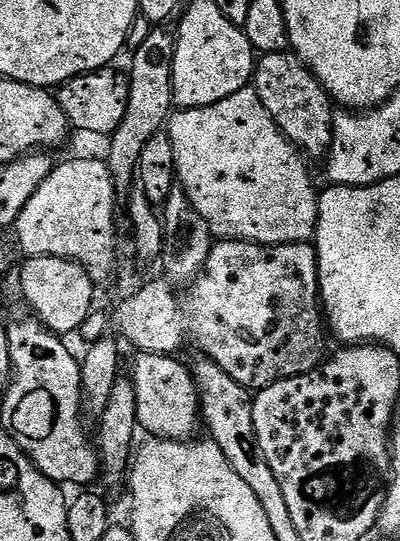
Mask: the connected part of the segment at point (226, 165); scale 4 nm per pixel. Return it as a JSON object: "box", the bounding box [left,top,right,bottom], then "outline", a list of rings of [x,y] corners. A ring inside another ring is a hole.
{"box":[165,87,317,245],"outline":[[[248,87],[229,95],[229,99],[221,99],[209,107],[197,107],[196,109],[179,109],[170,114],[165,125],[165,132],[173,147],[173,163],[178,188],[187,197],[200,220],[215,239],[228,241],[249,241],[259,245],[301,244],[310,242],[315,235],[315,207],[317,204],[316,190],[311,190],[311,177],[307,174],[308,162],[304,160],[298,149],[283,136],[282,131],[275,126],[273,119],[265,111],[261,99],[256,95],[254,88]]]}

